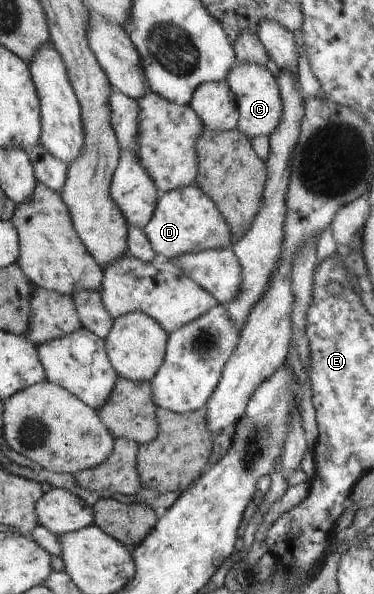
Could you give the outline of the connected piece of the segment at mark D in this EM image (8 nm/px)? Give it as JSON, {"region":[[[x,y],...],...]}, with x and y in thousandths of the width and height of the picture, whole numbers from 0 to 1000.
{"region":[[[521,308],[428,327],[385,392],[412,424],[441,431],[447,438],[468,438],[511,424],[618,418],[620,394],[610,374],[602,374],[575,340]]]}

